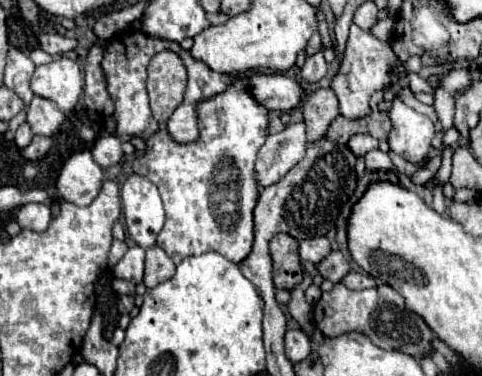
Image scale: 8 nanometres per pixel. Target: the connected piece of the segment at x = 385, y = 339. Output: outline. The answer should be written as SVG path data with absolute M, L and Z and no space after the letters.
M336 283L332 291L322 293L320 301L314 305L314 321L316 327L326 337L338 337L348 331L360 331L372 339L378 347L404 351L412 357L422 357L430 351L430 341L434 337L432 329L424 323L424 319L404 307L404 297L394 291L390 285L380 285L374 289L352 291L342 283Z

